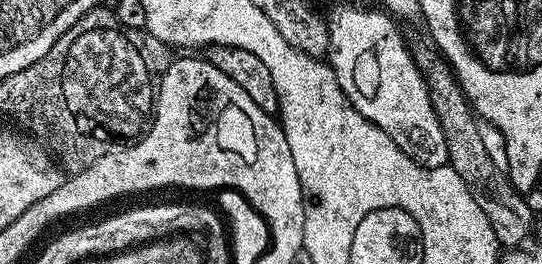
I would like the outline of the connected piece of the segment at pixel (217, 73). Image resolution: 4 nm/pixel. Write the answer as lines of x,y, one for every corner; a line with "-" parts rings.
174,59
157,85
151,121
144,134
136,142
104,151
85,166
89,171
89,210
111,198
136,195
140,188
153,184
182,183
183,186
195,186
199,192
205,184
237,184
237,188
241,188
242,201
252,202
250,205
256,211
270,215
284,227
292,224
296,211
304,213
305,195
301,193
295,158
291,158
291,146
287,146
280,123
274,117
272,120
249,97
248,90
221,69
224,67
206,60

